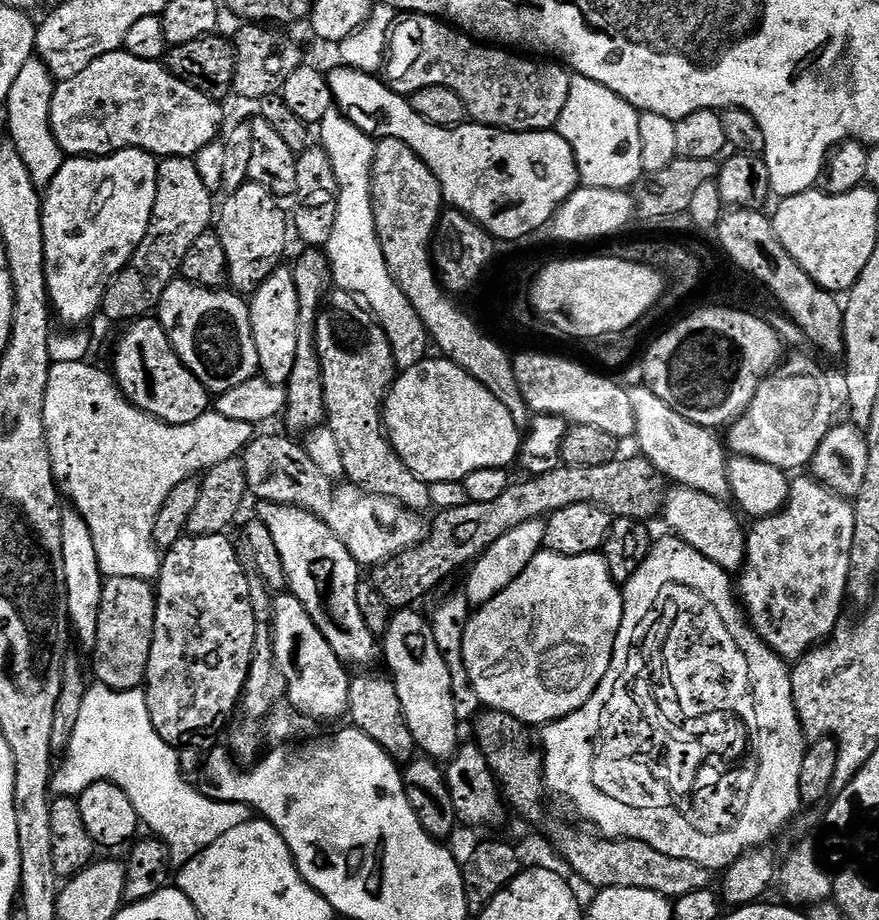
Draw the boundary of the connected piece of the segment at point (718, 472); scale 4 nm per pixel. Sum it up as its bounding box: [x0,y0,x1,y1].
[630,386,728,501]

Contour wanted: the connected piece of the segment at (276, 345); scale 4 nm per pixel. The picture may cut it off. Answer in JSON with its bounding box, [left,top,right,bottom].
[248,266,299,386]

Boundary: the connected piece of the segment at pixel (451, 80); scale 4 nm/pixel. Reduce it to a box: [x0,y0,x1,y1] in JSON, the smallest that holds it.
[382,14,572,132]

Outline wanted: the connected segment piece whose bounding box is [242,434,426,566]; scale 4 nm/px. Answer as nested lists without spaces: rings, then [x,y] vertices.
[[[257,435],[242,453],[248,491],[253,492],[259,501],[289,504],[290,507],[312,512],[336,535],[338,542],[346,546],[346,550],[361,566],[384,564],[423,542],[426,524],[420,521],[423,519],[417,513],[385,496],[369,496],[356,484],[334,483],[311,461],[303,443],[295,444],[291,435],[285,435]]]

